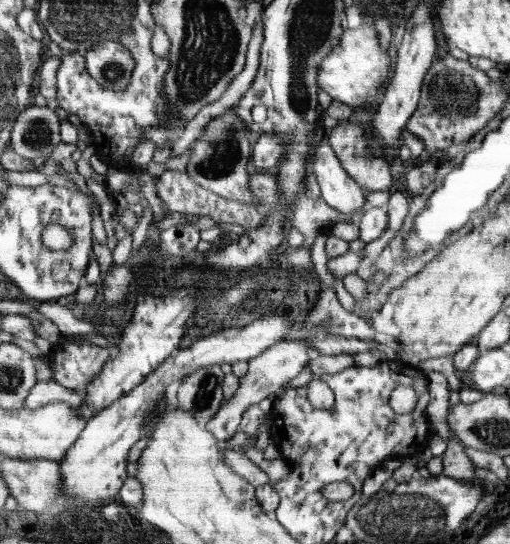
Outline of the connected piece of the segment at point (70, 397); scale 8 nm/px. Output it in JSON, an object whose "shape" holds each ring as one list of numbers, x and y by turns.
{"shape":[[52,379,41,381,35,385,26,400,24,409,34,410,50,403,66,403,72,409,79,409,81,407,81,399,84,394,81,391,74,391,62,387,59,383,54,382]]}

